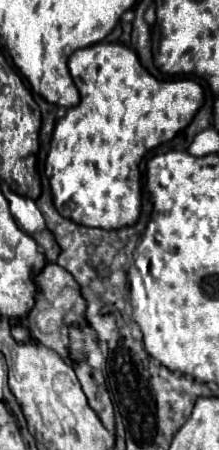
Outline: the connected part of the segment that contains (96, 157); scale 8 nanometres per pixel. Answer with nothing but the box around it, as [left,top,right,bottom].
[45,43,203,229]

